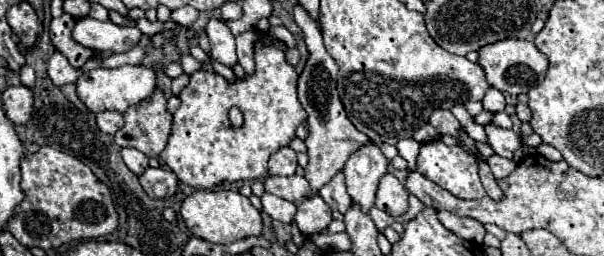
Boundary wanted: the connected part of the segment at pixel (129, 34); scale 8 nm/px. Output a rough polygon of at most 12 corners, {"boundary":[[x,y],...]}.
{"boundary":[[82,17],[72,37],[96,51],[126,53],[140,41],[138,27]]}

